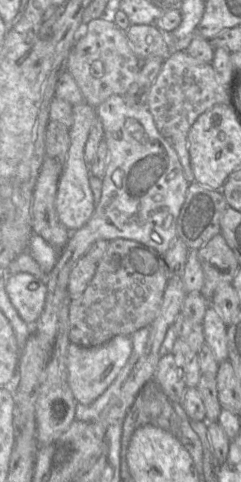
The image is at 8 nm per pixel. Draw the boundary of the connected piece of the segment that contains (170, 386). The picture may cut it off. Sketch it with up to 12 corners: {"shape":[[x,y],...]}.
{"shape":[[172,353],[161,356],[153,377],[174,405],[186,387]]}

